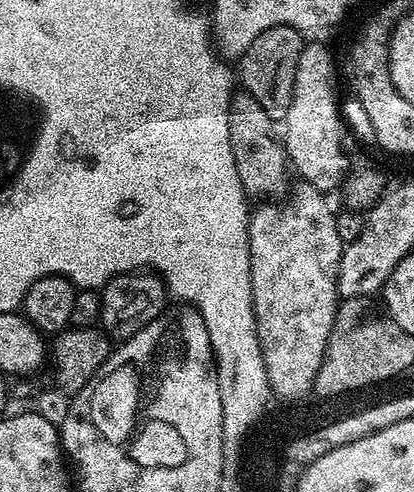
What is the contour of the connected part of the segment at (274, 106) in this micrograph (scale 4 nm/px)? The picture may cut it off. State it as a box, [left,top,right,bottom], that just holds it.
[238,26,305,122]

